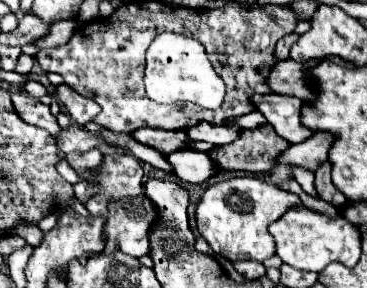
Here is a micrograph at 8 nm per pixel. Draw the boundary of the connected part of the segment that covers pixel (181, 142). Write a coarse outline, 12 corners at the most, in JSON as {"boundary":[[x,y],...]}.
{"boundary":[[139,128],[131,138],[165,156],[185,148],[185,132]]}

